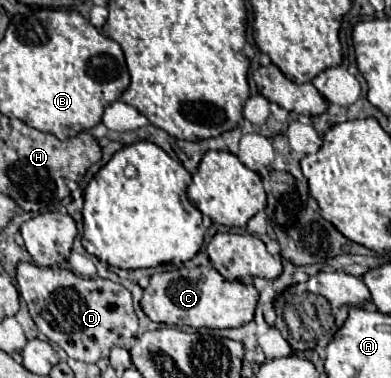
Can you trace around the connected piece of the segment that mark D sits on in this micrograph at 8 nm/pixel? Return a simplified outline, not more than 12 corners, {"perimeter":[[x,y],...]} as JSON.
{"perimeter":[[16,266],[38,330],[96,362],[138,330],[130,292]]}

